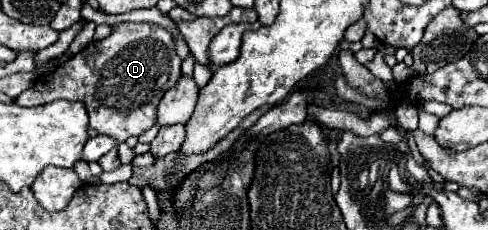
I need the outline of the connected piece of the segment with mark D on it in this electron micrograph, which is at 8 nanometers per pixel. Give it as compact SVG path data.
M120 23L112 35L90 43L54 73L40 75L16 103L36 107L58 99L82 101L90 115L90 127L116 141L140 135L156 123L156 107L162 95L180 79L182 59L176 53L172 33L154 23Z

